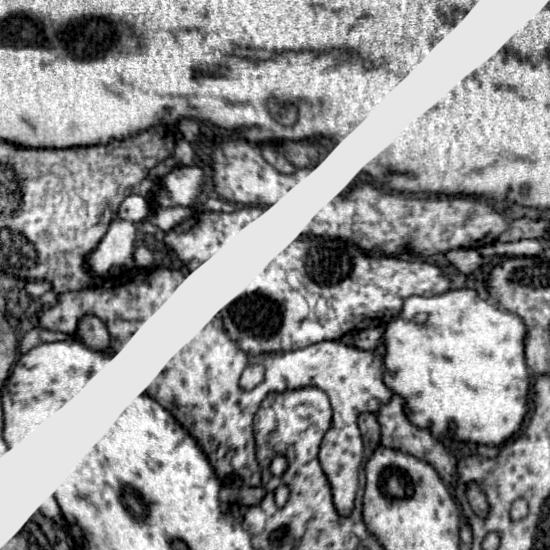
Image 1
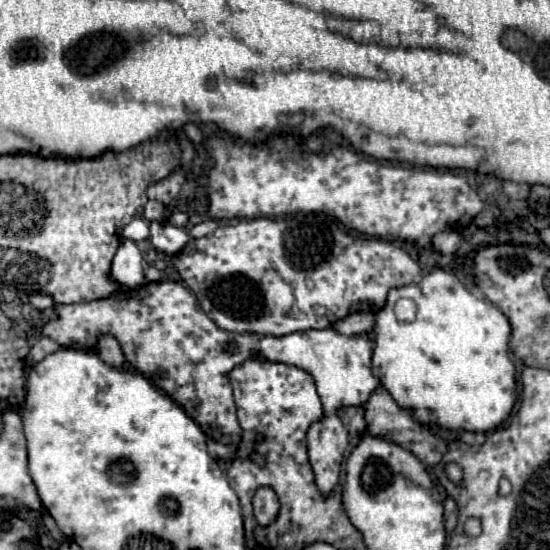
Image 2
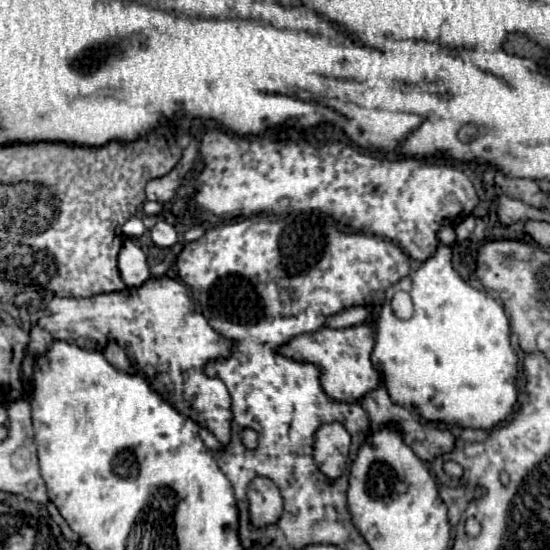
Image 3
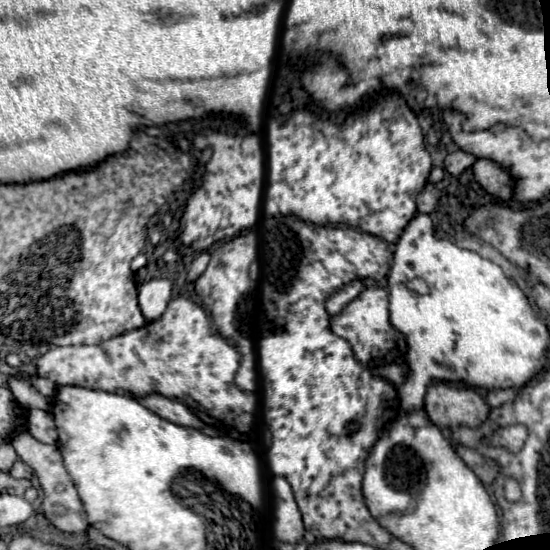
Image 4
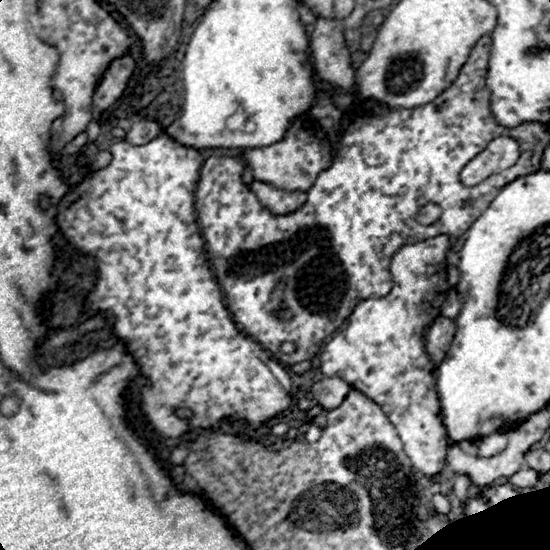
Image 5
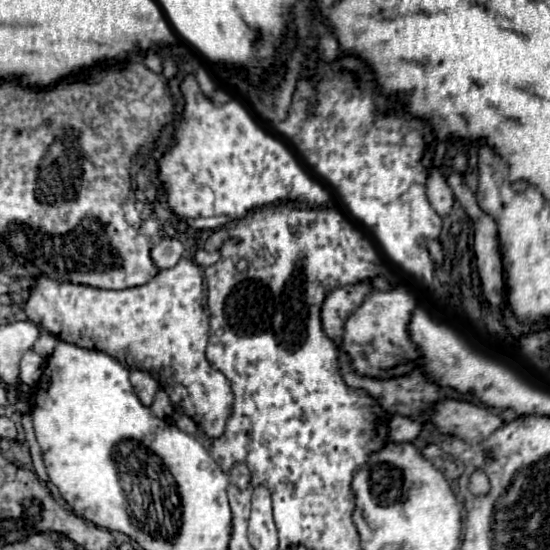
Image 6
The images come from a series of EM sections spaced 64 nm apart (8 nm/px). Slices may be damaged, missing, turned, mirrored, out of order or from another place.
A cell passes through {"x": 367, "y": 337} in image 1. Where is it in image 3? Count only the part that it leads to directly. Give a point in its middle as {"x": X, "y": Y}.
{"x": 353, "y": 316}

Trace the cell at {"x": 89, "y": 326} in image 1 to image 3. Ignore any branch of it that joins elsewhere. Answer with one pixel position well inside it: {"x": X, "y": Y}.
{"x": 120, "y": 360}

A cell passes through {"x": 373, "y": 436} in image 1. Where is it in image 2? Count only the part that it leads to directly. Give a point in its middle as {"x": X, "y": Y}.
{"x": 353, "y": 418}

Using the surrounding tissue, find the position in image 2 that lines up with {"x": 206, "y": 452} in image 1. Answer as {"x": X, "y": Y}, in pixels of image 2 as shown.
{"x": 192, "y": 410}

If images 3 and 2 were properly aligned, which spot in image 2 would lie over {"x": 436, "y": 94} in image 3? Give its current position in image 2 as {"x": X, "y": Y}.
{"x": 434, "y": 90}

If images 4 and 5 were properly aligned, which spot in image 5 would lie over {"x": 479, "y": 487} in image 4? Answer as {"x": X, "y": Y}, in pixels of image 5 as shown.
{"x": 392, "y": 13}

